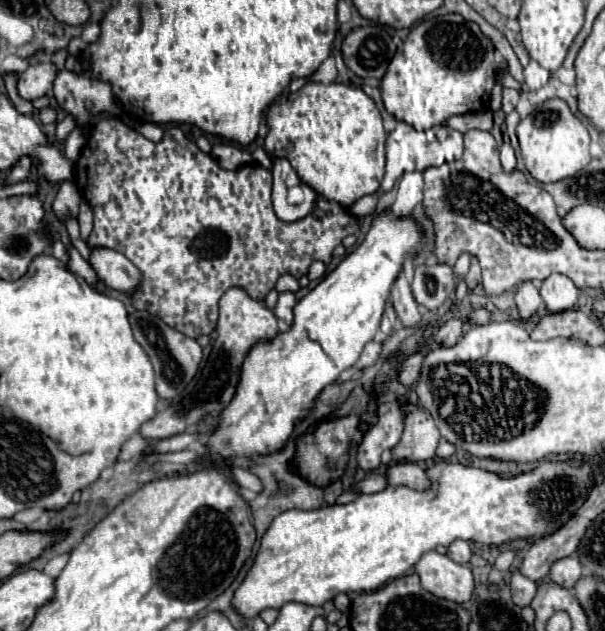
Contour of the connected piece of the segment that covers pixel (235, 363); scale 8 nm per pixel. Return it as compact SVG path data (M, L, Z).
M233 286L229 288L221 300L219 300L219 322L217 322L217 340L213 346L213 352L209 356L209 366L203 368L199 382L193 388L193 394L189 400L179 400L169 404L165 410L157 412L157 416L149 422L145 422L139 428L139 434L145 440L161 440L169 438L175 434L181 434L189 424L197 424L205 414L219 414L233 398L237 382L239 382L239 372L241 372L241 362L245 360L249 348L263 340L263 338L273 338L277 334L277 318L273 310L265 306L265 302L259 302L251 298L243 288Z

